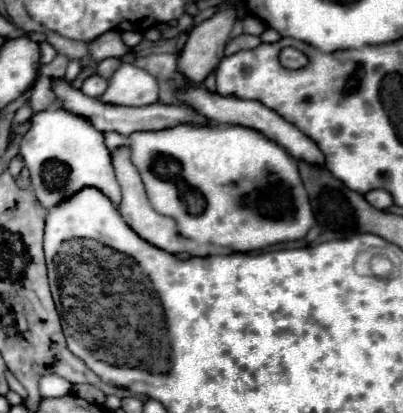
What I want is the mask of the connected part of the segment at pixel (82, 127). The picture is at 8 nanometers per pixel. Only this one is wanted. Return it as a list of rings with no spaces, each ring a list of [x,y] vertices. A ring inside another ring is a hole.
[[[64,109],[38,111],[30,117],[30,129],[22,135],[18,155],[30,171],[32,187],[38,201],[50,209],[64,197],[80,191],[86,185],[98,187],[114,205],[120,203],[120,187],[114,177],[110,151],[104,145],[104,137],[84,117],[68,113]]]

